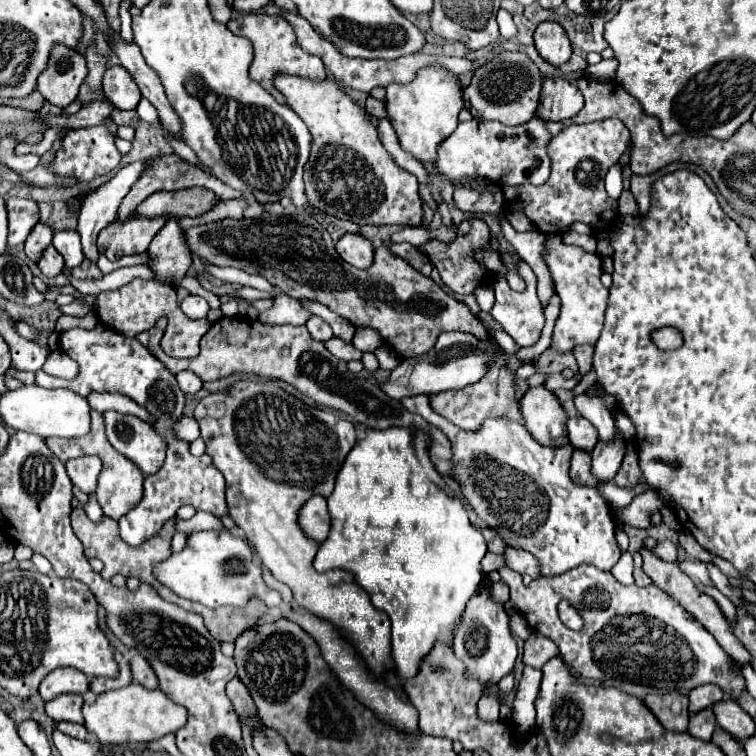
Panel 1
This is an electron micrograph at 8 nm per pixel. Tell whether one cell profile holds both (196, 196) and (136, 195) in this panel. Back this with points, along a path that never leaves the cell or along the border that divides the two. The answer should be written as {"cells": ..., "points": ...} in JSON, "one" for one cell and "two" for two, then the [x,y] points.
{"cells":"two","points":[[133,215],[137,207],[149,195],[159,191],[178,191],[199,186],[210,189],[218,197],[218,200]]}

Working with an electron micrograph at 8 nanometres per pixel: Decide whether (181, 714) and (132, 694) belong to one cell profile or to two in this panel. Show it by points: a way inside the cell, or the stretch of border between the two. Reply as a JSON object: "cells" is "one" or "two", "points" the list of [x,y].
{"cells":"one","points":[[154,712]]}

